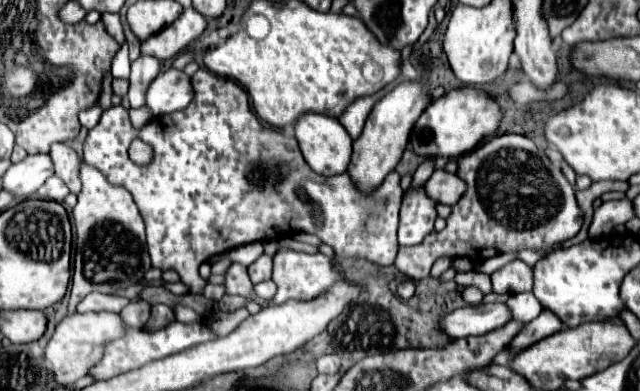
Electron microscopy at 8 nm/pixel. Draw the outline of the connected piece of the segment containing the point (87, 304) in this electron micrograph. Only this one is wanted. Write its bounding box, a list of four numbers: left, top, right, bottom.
[76,293,130,313]

